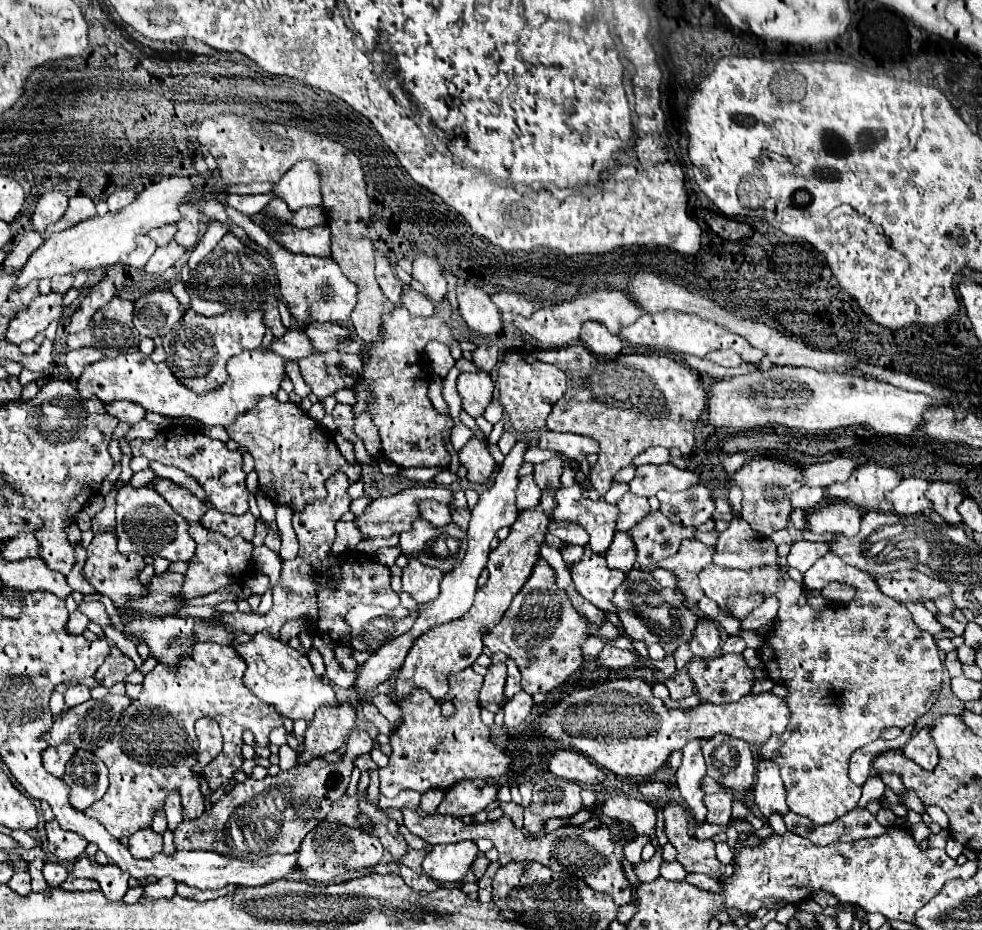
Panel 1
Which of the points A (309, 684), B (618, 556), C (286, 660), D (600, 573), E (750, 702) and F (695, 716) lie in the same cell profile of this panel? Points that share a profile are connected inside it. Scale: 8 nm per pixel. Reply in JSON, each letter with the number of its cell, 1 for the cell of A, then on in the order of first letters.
{"A":1,"B":2,"C":1,"D":3,"E":4,"F":4}

